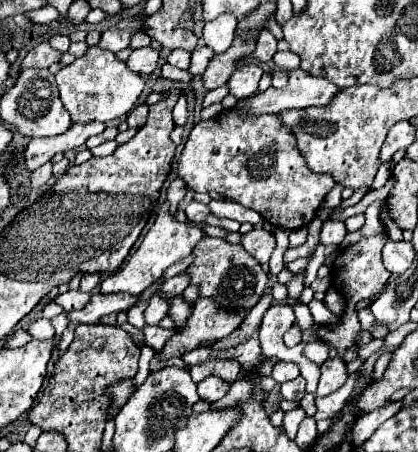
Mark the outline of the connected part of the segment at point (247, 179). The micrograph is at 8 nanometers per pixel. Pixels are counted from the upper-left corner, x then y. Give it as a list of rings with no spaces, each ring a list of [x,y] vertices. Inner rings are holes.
[[[222,111],[210,121],[196,123],[180,155],[178,177],[182,177],[192,191],[218,191],[242,207],[258,211],[268,223],[282,229],[306,227],[314,219],[316,209],[324,201],[326,193],[336,185],[328,173],[314,173],[308,169],[306,161],[298,153],[298,147],[294,147],[294,135],[282,129],[278,115],[234,117],[234,113],[228,111]]]

